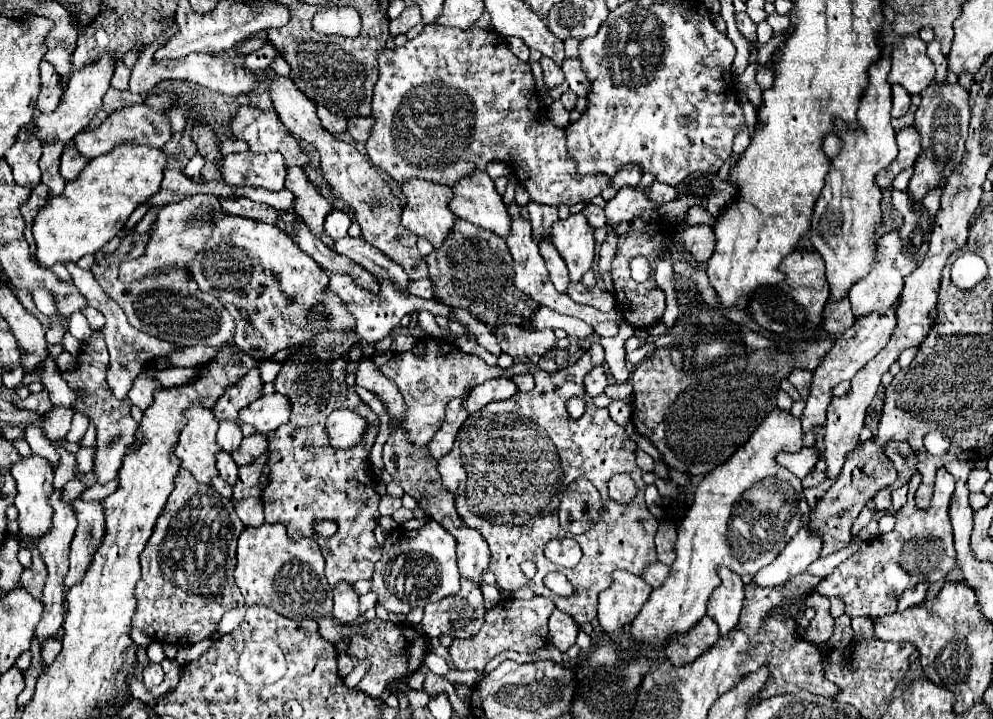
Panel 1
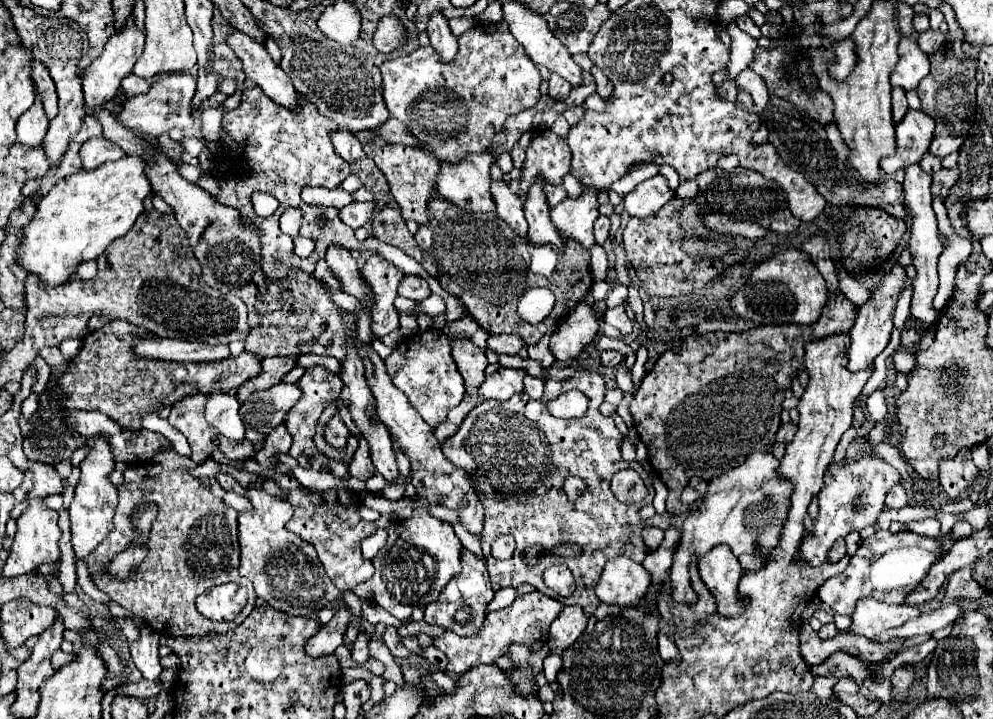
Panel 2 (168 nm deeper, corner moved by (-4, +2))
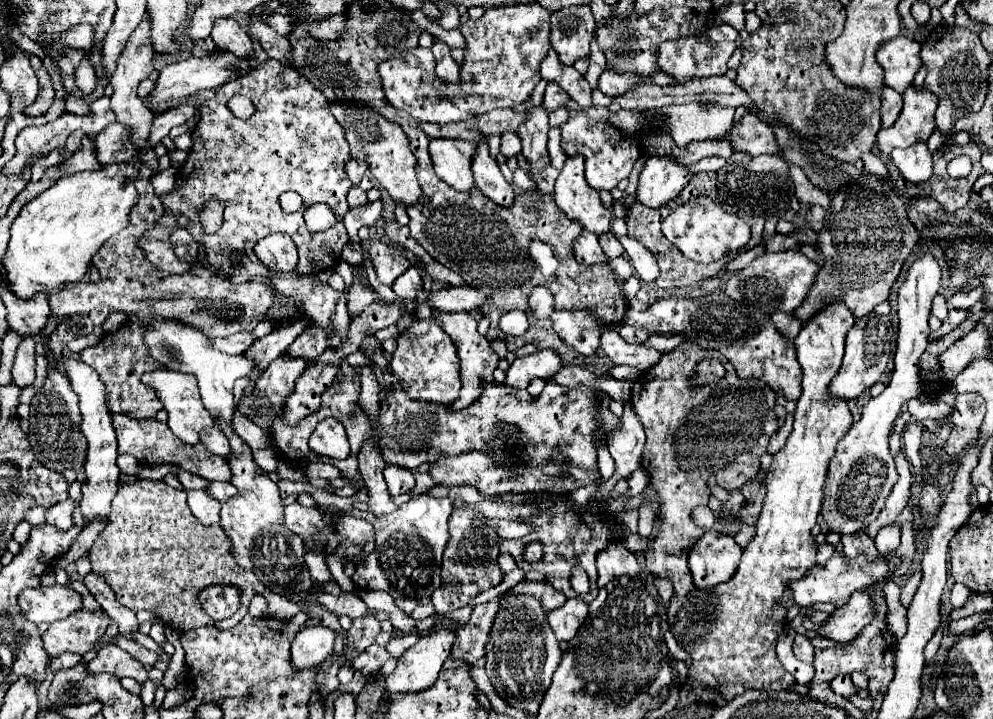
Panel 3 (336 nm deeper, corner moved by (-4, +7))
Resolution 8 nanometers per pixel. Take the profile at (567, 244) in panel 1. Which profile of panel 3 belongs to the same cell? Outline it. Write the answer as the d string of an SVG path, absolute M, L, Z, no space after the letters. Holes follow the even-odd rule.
M568 157L554 185L554 201L568 219L580 221L584 229L596 235L602 235L610 229L612 211L604 207L600 193L588 187L582 157Z

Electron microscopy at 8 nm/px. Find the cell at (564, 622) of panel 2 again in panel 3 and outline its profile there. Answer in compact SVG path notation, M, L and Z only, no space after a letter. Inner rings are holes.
M576 597L568 599L560 609L554 609L548 613L548 625L552 627L558 641L570 641L578 627L584 623L588 615L588 605Z

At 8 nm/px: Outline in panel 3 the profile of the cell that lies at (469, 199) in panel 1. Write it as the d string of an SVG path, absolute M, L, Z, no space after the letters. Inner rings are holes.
M430 139L430 157L436 175L456 191L474 189L472 159L476 143L462 139Z

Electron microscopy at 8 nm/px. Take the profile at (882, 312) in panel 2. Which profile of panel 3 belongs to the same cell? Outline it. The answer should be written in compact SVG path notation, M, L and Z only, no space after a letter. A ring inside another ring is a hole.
M854 323L854 327L848 331L846 337L846 353L842 359L842 367L838 375L832 379L830 391L834 395L840 395L842 399L860 397L884 375L888 365L888 355L890 355L890 343L892 343L892 333L868 333L868 327Z

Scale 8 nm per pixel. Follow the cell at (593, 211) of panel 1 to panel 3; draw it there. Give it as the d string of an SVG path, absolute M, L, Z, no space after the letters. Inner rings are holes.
M612 231L600 235L598 239L600 239L600 245L602 245L604 253L608 255L608 259L616 259L616 257L620 257L624 253L624 247L620 245L620 241L616 239L616 235Z

